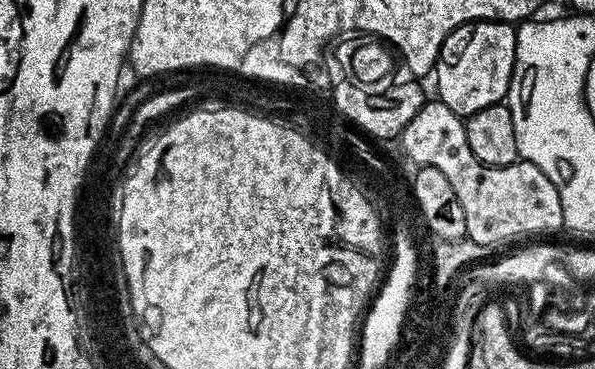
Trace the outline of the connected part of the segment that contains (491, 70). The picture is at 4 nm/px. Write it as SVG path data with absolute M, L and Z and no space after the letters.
M475 20L452 30L438 51L438 63L432 73L433 79L438 79L437 99L463 118L484 110L484 106L503 103L514 73L517 37L515 25L500 20Z

